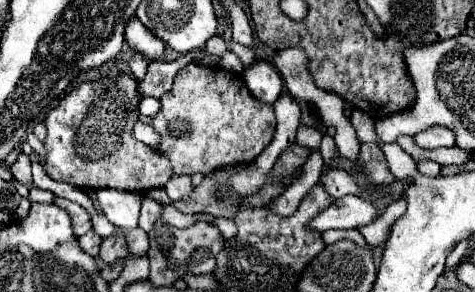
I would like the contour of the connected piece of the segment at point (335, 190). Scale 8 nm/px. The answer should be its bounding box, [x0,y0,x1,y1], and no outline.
[320,170,362,198]

